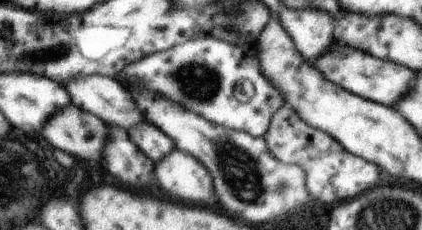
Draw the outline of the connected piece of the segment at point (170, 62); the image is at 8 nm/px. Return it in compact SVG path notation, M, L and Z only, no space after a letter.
M213 37L193 39L179 47L153 53L125 67L121 75L129 83L137 83L137 87L161 91L165 99L173 99L175 103L197 111L197 115L205 115L209 123L245 131L253 137L262 137L272 115L284 104L281 92L261 75L260 63L253 57L251 47L235 47L233 43Z

